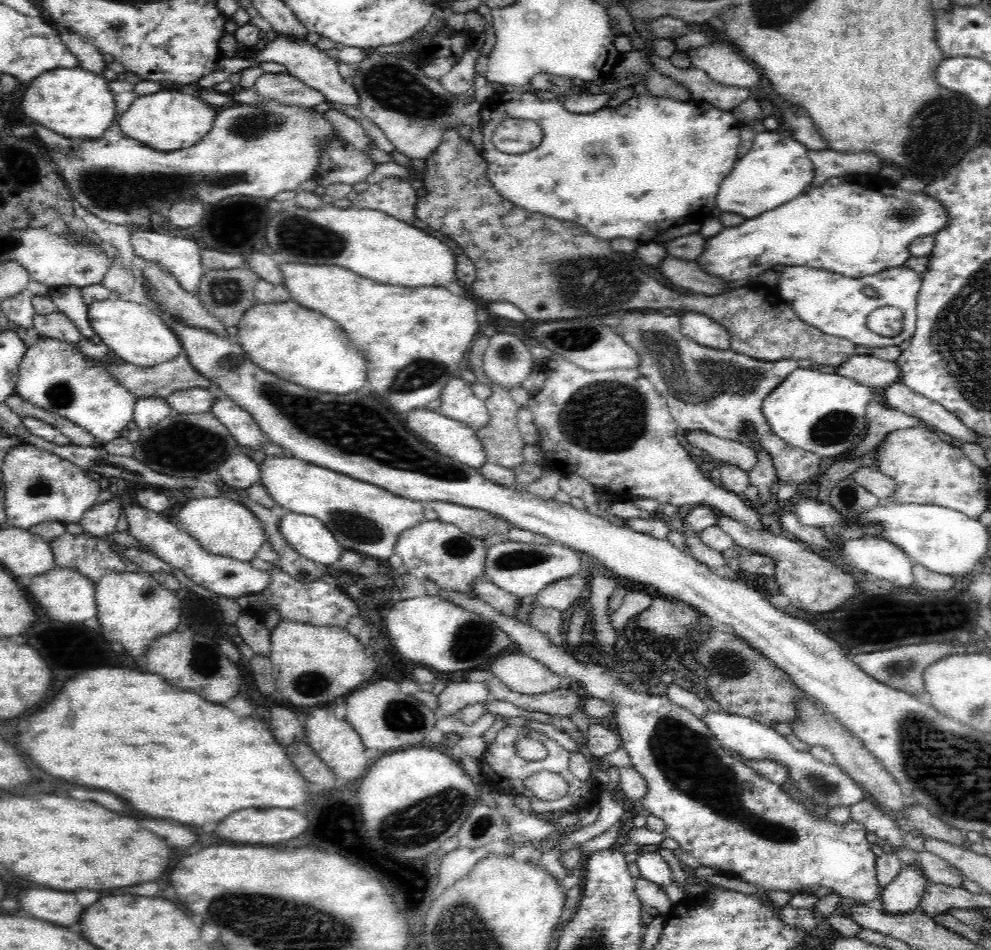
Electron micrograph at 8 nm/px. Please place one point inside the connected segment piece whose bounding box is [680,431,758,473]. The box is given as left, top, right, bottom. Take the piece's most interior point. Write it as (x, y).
(722, 450)

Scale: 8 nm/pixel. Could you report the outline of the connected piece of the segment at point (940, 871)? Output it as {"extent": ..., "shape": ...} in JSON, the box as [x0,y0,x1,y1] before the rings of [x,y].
{"extent":[903,852,966,888],"shape":[[[913,852],[911,862],[903,862],[904,865],[918,865],[929,882],[945,884],[952,888],[962,886],[966,877],[958,869],[931,852]]]}

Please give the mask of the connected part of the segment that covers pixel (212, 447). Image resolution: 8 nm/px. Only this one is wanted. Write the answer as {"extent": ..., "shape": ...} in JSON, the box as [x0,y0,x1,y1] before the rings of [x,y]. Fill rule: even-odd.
{"extent":[133,410,239,478],"shape":[[[211,410],[200,414],[171,412],[158,424],[142,429],[138,441],[133,445],[133,457],[138,462],[144,462],[156,472],[172,474],[176,478],[196,478],[200,474],[208,474],[239,452],[239,444]]]}

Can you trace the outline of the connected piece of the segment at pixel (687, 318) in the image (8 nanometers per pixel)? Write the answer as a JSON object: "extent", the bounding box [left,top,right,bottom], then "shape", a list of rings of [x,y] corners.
{"extent":[681,311,733,351],"shape":[[[690,311],[684,314],[681,317],[681,332],[704,347],[726,351],[733,345],[730,335],[721,324],[703,313]]]}

